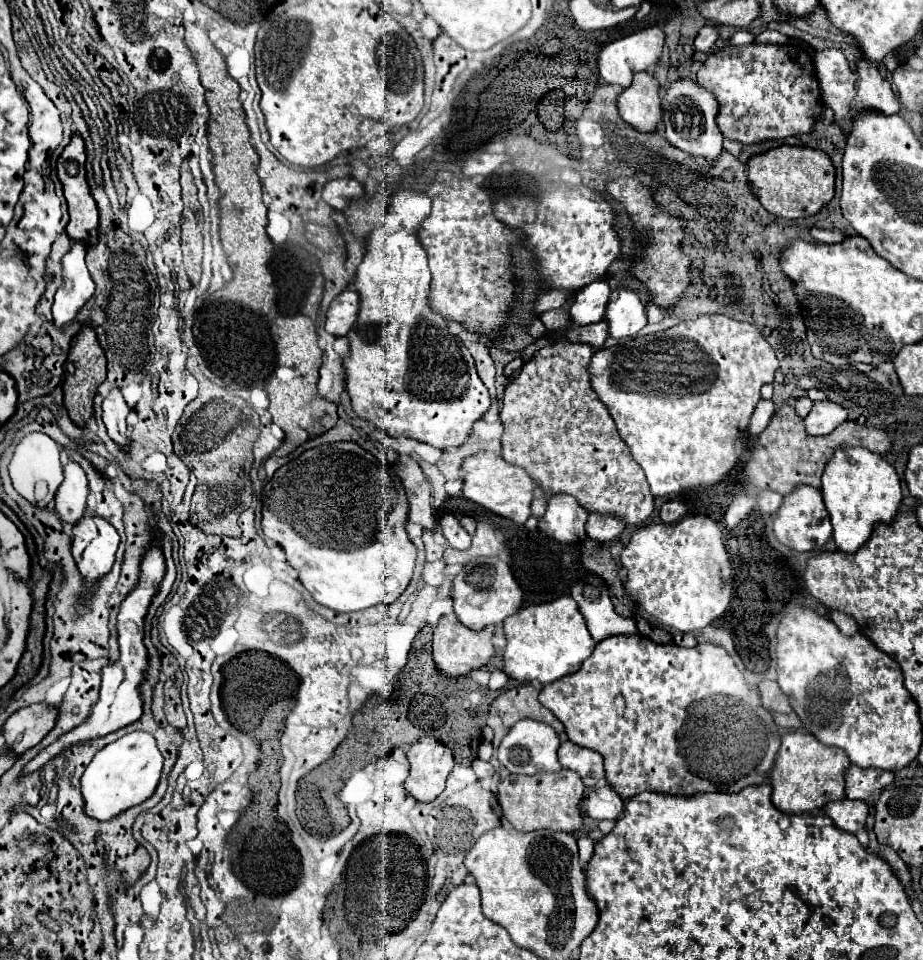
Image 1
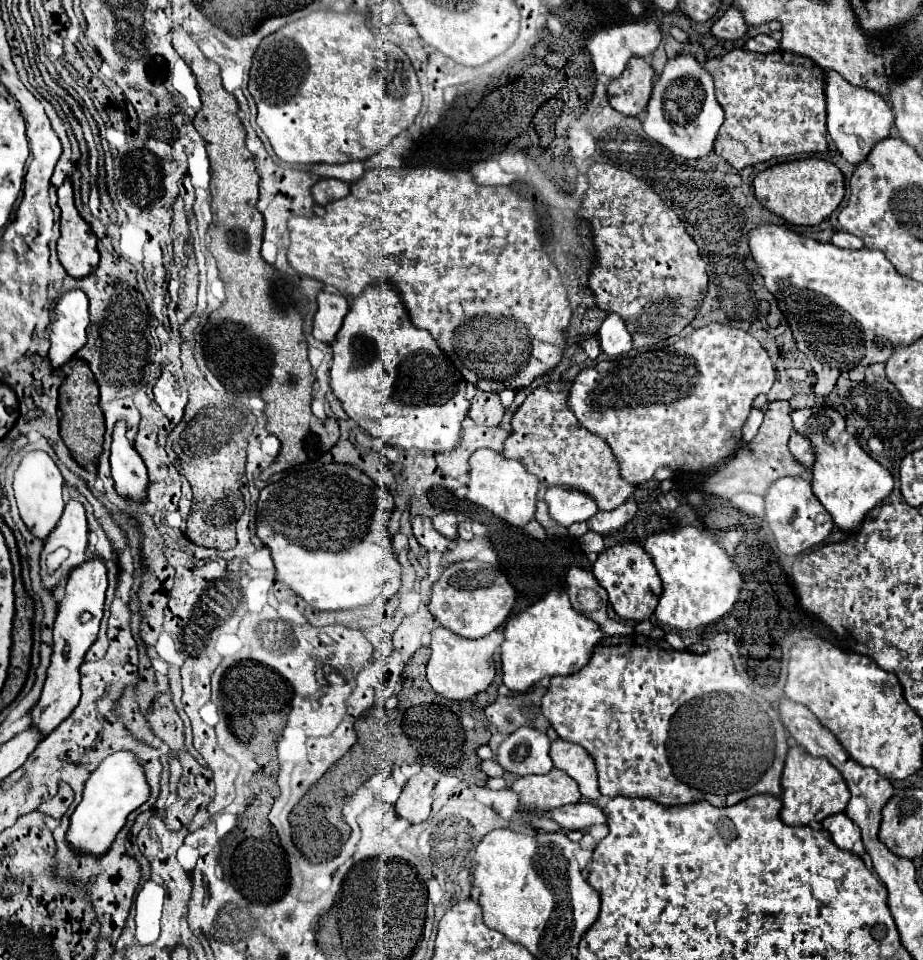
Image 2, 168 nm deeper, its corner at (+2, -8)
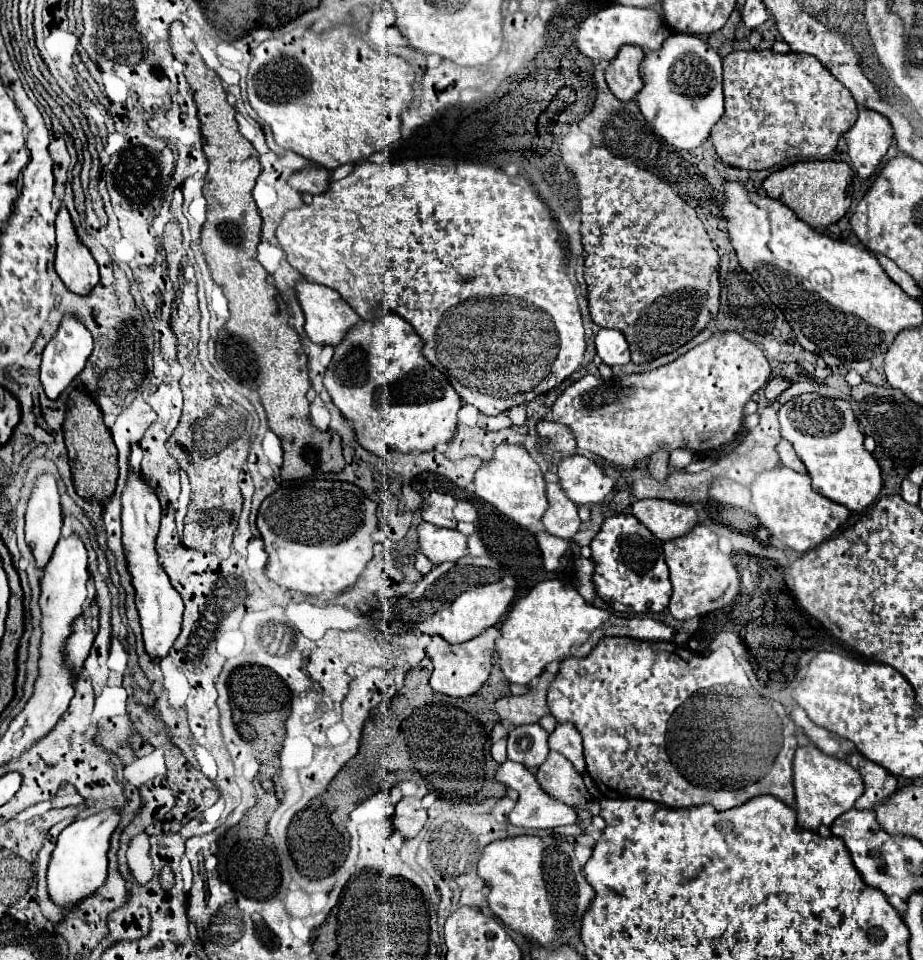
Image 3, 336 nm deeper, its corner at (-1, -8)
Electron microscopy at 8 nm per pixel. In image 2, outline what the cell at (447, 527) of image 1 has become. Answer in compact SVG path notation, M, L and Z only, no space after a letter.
M441 512L433 518L433 524L437 528L437 532L441 532L445 538L449 540L457 540L457 516L453 512Z

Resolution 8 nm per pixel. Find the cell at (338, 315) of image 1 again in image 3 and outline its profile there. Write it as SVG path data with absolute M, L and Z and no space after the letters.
M300 280L300 282L296 282L294 290L296 290L296 298L302 306L304 318L306 318L304 330L308 334L308 338L316 344L338 346L338 342L342 342L342 338L348 334L348 330L354 328L354 324L358 324L358 320L360 320L360 316L342 300L342 296L328 286L320 286L320 284Z

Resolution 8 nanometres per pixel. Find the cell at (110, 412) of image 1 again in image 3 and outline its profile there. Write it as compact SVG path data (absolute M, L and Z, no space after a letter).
M130 468L128 482L122 492L122 546L126 554L126 568L132 576L132 586L136 590L134 604L140 616L144 648L152 660L162 660L168 656L168 650L182 632L184 614L184 602L170 584L170 578L158 562L158 552L154 548L160 528L160 512L160 502L154 490L144 482L142 476L134 474Z

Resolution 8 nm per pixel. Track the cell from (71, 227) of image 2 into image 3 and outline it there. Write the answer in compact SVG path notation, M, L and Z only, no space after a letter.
M66 206L60 208L56 218L56 242L58 242L54 260L56 274L70 292L78 296L90 294L90 290L100 280L98 264L88 252L88 248L80 244Z

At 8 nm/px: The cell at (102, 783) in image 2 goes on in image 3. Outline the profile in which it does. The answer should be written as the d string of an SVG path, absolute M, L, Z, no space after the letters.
M106 810L100 814L94 814L84 820L72 822L68 828L64 828L58 836L56 848L52 852L50 864L48 864L48 894L54 904L58 904L62 910L74 908L78 902L90 898L104 882L106 882L106 868L108 868L108 840L112 832L116 830L120 822L120 816L116 810Z

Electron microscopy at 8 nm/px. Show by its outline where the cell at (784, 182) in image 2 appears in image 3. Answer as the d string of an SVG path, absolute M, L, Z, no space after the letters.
M796 162L786 166L778 172L772 172L764 182L762 188L774 200L780 200L790 210L796 212L800 220L804 220L812 228L824 228L836 224L840 218L846 216L850 202L852 202L852 176L854 170L846 162Z

